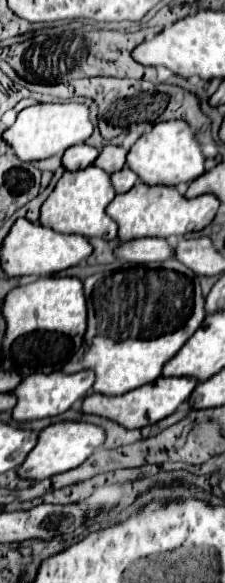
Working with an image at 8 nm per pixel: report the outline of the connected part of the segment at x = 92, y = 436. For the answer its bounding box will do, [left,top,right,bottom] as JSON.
[17,421,107,481]

